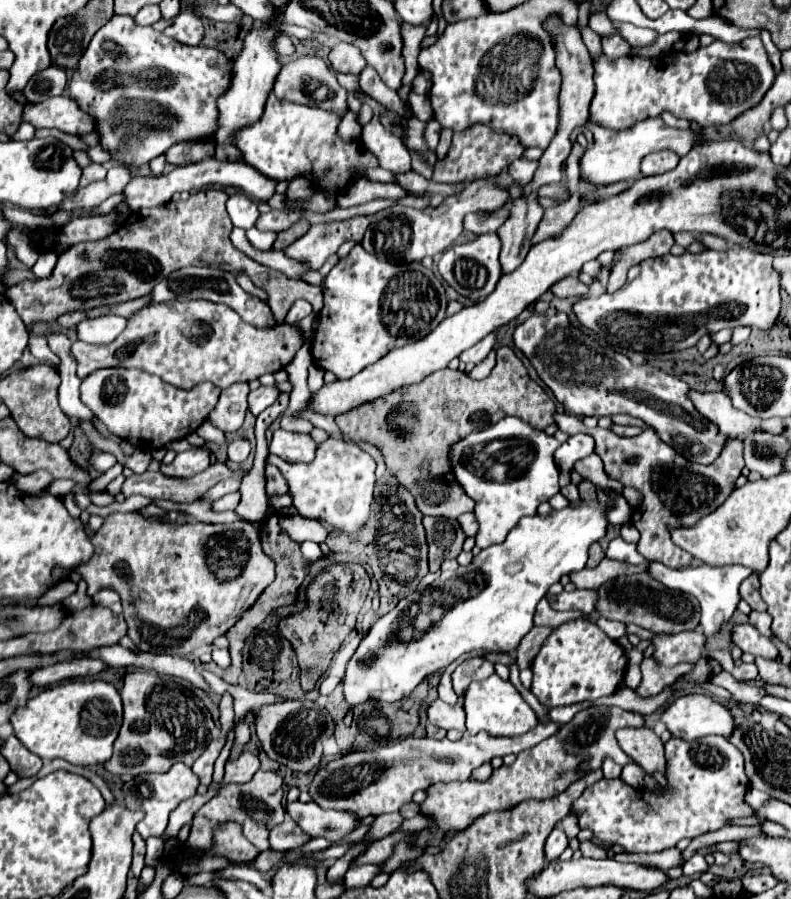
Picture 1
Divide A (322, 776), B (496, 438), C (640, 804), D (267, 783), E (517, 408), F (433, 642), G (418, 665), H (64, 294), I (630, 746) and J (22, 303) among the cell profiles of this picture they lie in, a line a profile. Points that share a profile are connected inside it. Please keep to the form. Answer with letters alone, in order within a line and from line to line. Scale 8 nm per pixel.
A
B
C
D
E
F G
H J
I

